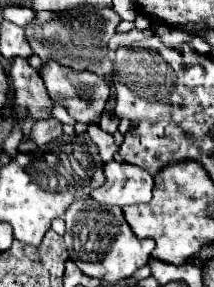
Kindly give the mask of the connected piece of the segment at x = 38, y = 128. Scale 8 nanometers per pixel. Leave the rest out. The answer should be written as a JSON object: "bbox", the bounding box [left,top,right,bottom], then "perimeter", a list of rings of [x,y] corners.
{"bbox":[30,118,63,146],"perimeter":[[[42,118],[42,120],[36,120],[36,124],[32,126],[30,138],[36,142],[36,146],[42,146],[42,144],[52,142],[54,136],[62,136],[63,134],[60,120],[56,120],[56,118]]]}

